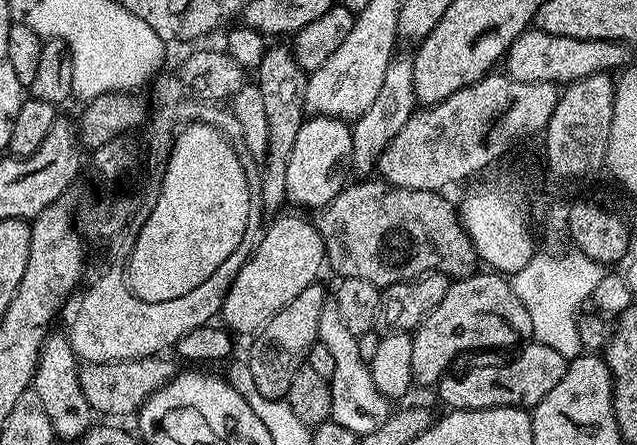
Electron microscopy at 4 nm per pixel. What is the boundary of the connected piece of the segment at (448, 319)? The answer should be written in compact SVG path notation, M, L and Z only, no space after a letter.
M477 272L468 278L455 279L449 285L446 296L435 306L427 316L420 321L412 334L414 344L414 368L412 369L413 379L424 386L435 387L445 374L449 373L452 361L459 354L464 354L467 350L500 350L503 346L515 347L525 340L532 338L530 328L530 315L526 313L526 307L518 296L514 296L514 288L507 277L496 272Z

